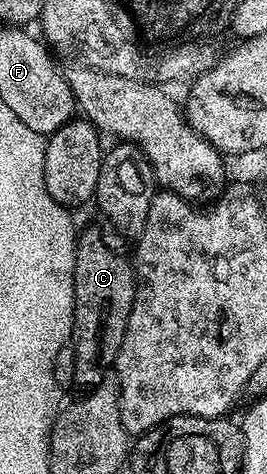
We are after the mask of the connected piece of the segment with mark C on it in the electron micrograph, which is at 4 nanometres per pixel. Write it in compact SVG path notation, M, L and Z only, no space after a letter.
M90 227L79 234L74 249L74 329L72 332L72 347L74 343L74 379L82 389L93 389L106 378L113 368L116 357L120 353L120 345L124 341L124 333L128 325L128 317L134 304L134 264L129 258L117 255L106 244L106 239Z

